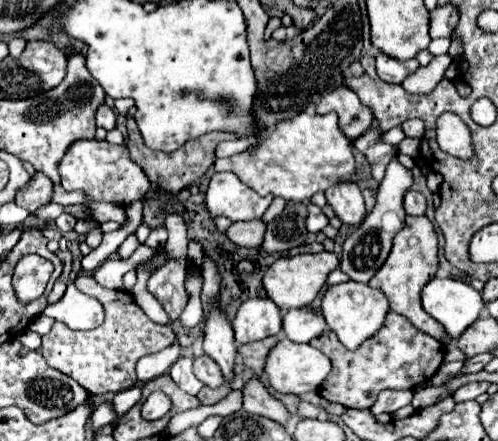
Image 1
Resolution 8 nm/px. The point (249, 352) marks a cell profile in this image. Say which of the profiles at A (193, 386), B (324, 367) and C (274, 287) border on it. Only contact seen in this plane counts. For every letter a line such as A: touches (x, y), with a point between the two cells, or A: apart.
A: apart
B: touches (268, 354)
C: apart

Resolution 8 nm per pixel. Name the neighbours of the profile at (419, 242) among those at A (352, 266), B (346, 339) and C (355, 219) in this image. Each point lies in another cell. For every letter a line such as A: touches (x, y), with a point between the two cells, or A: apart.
A: touches (390, 250)
B: touches (381, 292)
C: apart

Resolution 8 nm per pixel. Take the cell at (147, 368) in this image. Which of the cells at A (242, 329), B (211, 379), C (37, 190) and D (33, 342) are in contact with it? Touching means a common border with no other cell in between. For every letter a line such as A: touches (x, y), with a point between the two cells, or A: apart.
A: apart
B: apart
C: apart
D: apart

